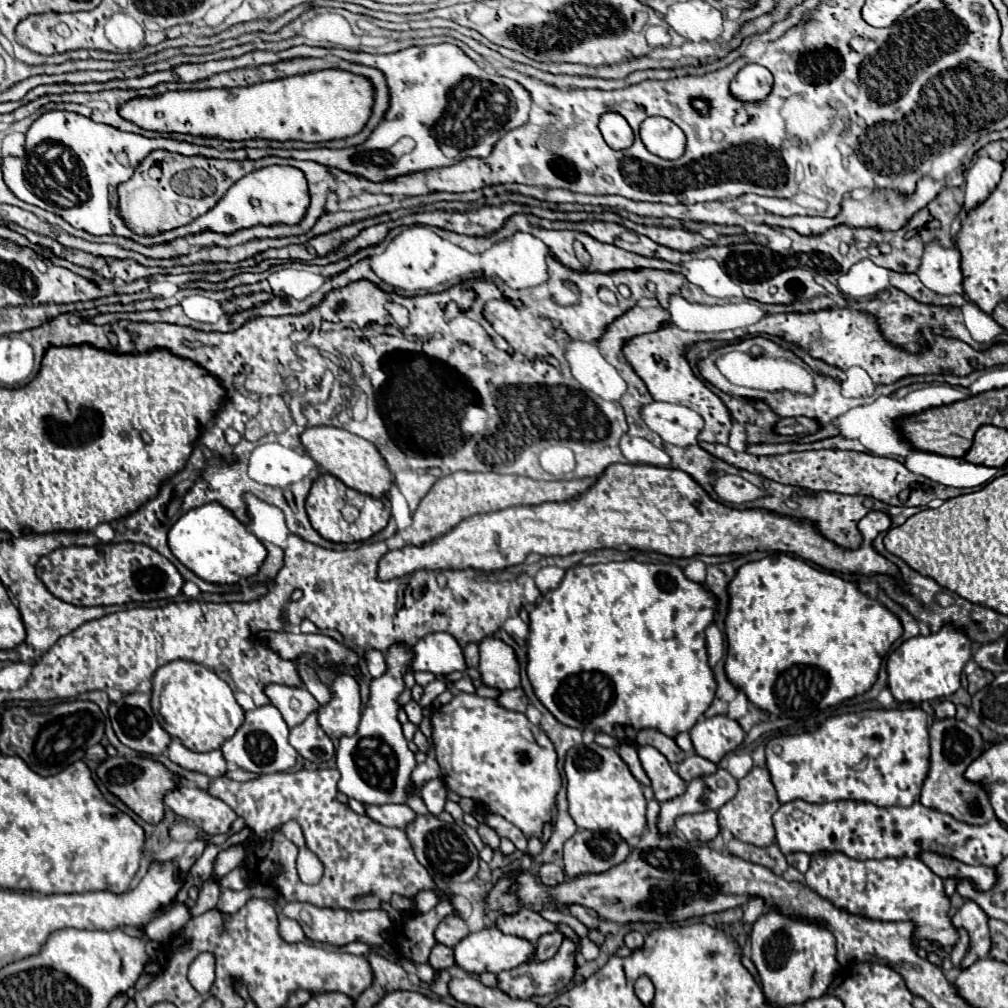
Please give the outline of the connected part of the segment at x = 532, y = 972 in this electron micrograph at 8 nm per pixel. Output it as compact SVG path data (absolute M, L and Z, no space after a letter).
M564 939L562 949L552 959L524 963L516 969L498 973L498 989L518 999L560 991L574 975L574 949L572 941Z

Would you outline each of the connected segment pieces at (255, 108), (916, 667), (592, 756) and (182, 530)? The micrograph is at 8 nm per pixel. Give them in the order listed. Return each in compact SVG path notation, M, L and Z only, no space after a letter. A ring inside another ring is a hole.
M326 69L308 75L256 83L234 89L168 91L160 97L132 99L120 107L120 115L148 131L188 133L194 137L216 137L224 141L272 139L324 143L360 133L372 109L372 85L368 79ZM278 105L278 109L274 107Z
M950 625L942 627L938 633L928 637L912 637L904 641L896 651L890 653L886 671L888 671L888 689L892 691L898 703L922 703L932 699L946 699L960 687L960 675L970 659L972 641L952 629Z
M596 743L578 745L568 751L564 773L568 779L570 815L578 829L612 831L626 843L640 837L646 829L646 799L642 785L634 779L628 765L614 749L604 749Z
M206 503L182 515L168 533L168 545L182 565L216 585L236 585L240 579L258 575L268 557L264 543L220 503Z

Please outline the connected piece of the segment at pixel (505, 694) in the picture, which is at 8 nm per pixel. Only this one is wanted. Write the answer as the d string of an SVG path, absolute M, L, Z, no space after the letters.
M516 687L512 691L502 691L496 697L496 703L508 711L518 711L518 713L524 713L528 707L528 699L520 687Z

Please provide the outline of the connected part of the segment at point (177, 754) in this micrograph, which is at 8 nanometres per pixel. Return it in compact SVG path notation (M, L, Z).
M172 739L170 747L168 747L168 757L170 761L174 761L176 765L180 765L182 769L188 771L196 771L196 773L204 773L210 779L212 777L220 777L226 773L226 761L220 755L220 751L208 751L208 753L196 753L190 751L182 745L180 739Z

